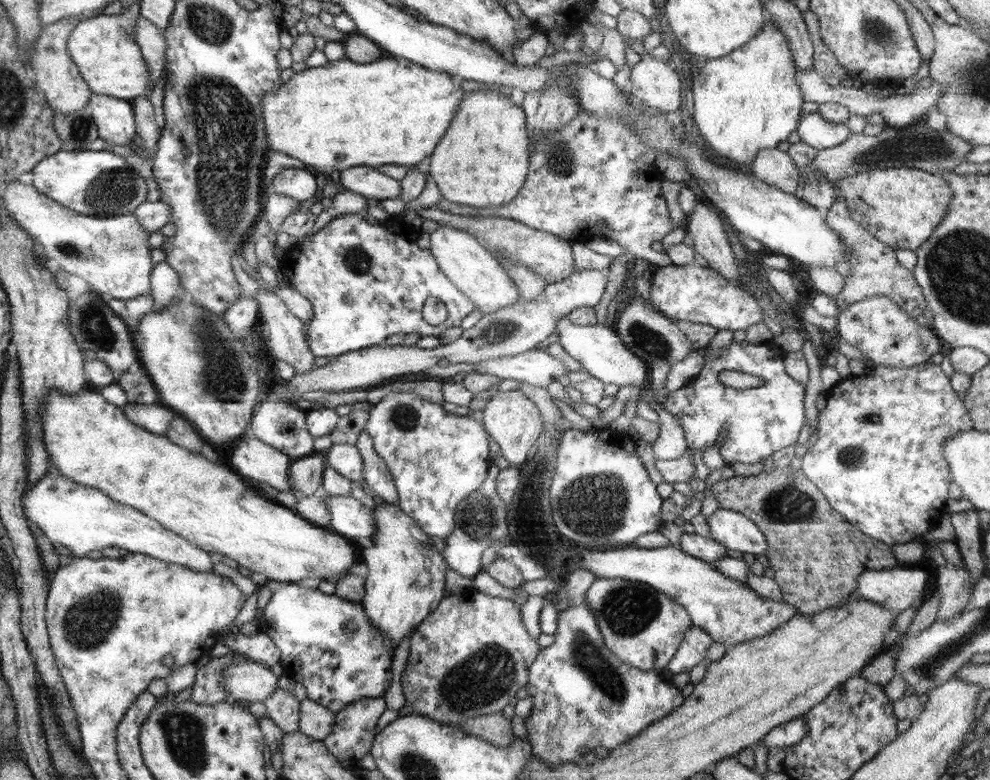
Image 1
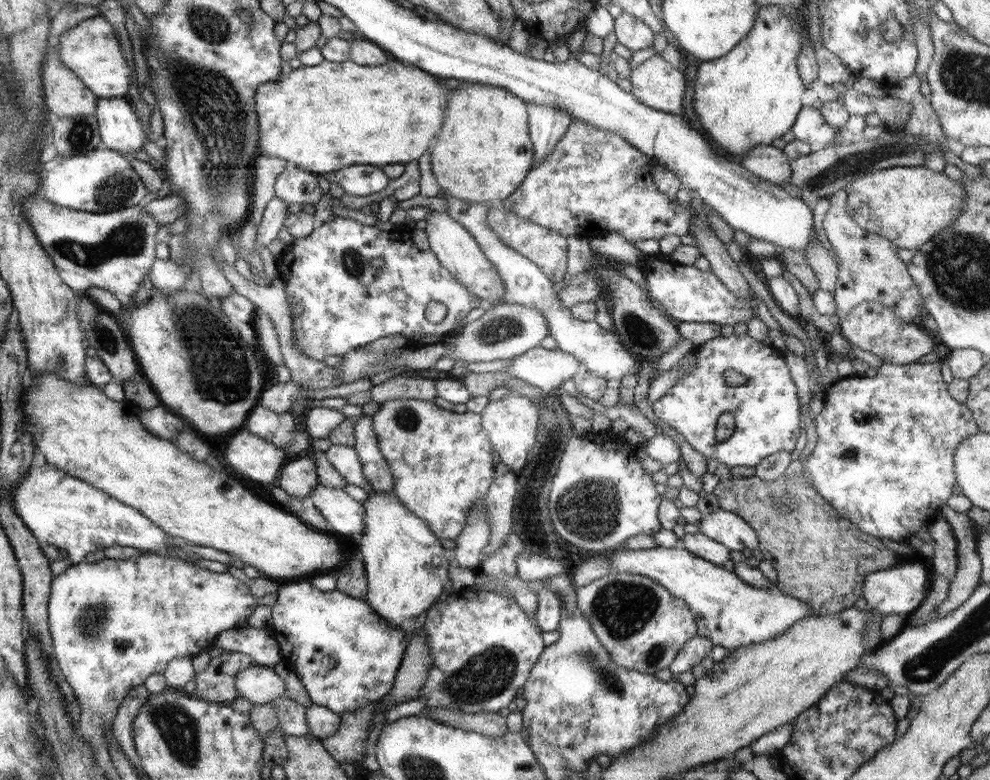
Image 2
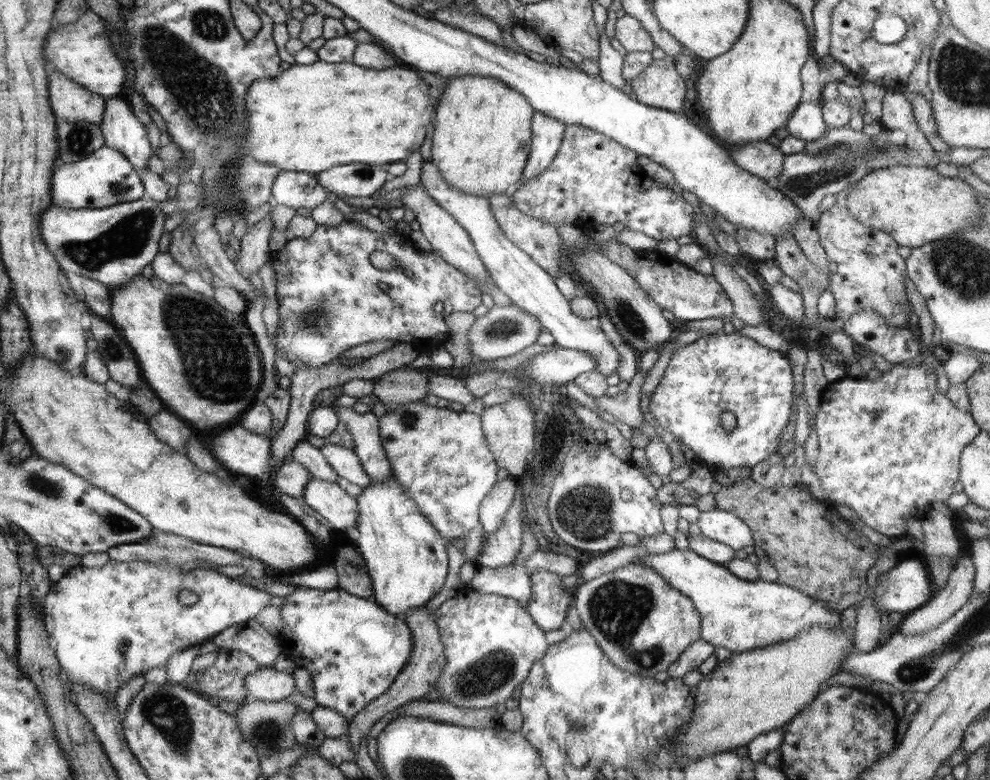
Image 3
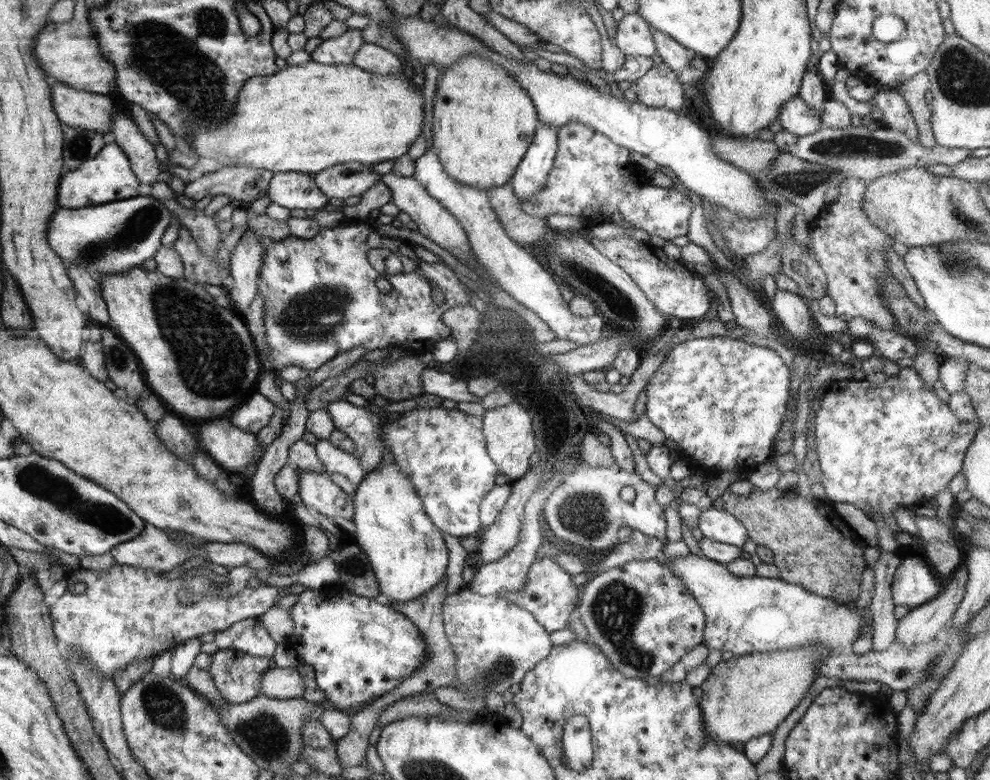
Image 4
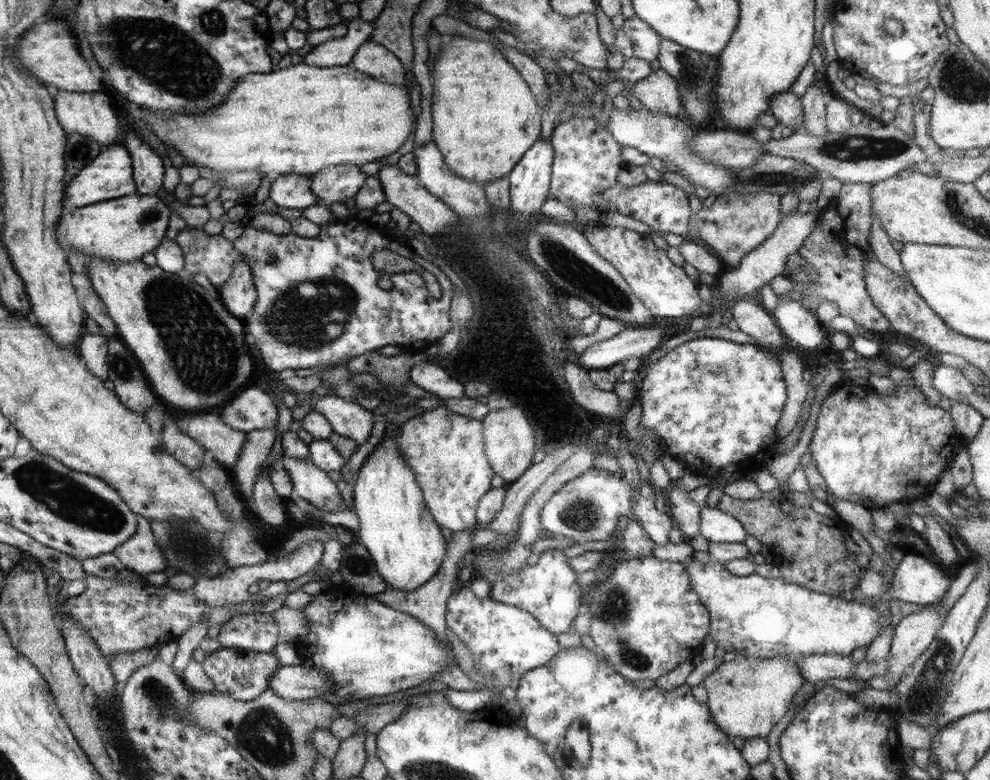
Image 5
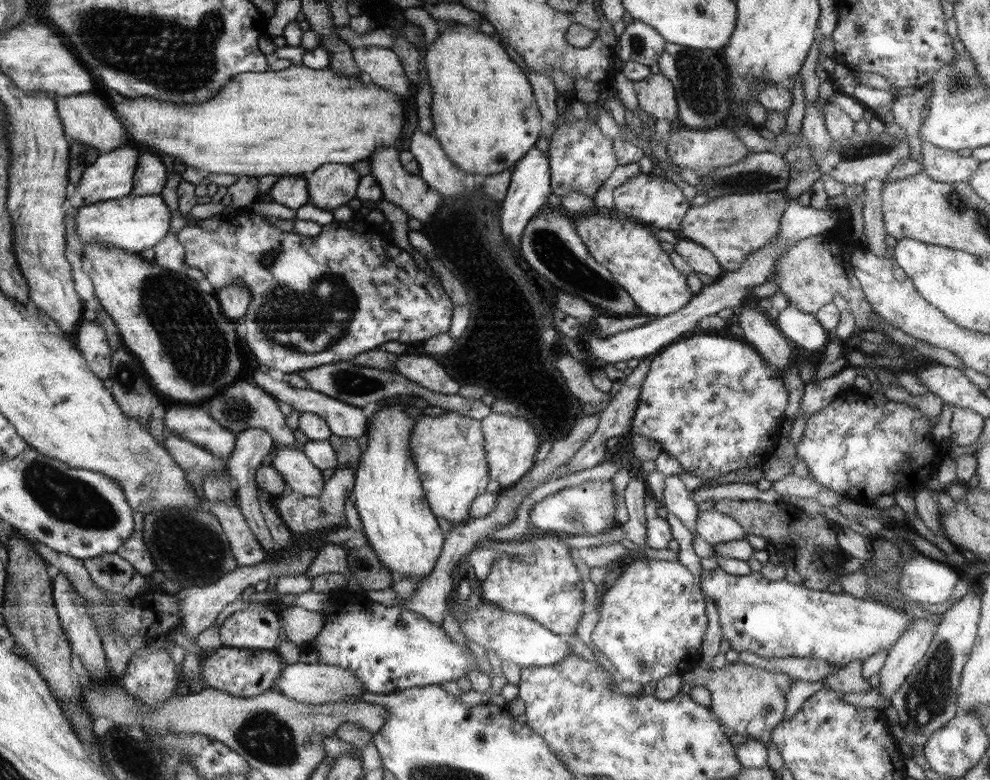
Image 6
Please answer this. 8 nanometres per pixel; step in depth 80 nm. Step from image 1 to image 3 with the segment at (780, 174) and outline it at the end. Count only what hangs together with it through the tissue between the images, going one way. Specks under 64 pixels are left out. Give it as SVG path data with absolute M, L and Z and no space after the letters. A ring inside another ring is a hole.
M754 141L728 150L732 160L744 170L770 181L782 172L785 154L768 141Z

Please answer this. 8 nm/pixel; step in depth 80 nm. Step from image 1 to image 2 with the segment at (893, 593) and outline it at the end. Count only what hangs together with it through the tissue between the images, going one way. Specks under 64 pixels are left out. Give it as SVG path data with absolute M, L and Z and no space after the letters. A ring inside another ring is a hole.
M898 560L894 566L886 570L877 570L865 576L863 584L863 597L867 606L883 616L892 614L905 614L908 617L922 604L930 586L928 570L919 560Z

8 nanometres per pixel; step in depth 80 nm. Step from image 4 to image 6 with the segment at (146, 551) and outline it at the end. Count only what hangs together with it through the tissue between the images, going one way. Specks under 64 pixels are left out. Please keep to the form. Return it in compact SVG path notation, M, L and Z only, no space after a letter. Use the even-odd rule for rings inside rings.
M134 512L135 530L131 538L124 542L123 546L116 552L134 566L143 575L151 575L157 568L149 552L146 552L146 542L142 538L142 522L144 522L143 512Z

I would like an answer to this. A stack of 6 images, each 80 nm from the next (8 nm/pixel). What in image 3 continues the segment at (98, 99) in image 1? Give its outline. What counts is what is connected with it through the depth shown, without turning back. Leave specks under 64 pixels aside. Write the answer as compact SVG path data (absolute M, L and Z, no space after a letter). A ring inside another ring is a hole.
M120 96L106 98L106 113L101 122L105 145L121 151L139 171L146 168L154 154L146 128L132 114L130 106Z

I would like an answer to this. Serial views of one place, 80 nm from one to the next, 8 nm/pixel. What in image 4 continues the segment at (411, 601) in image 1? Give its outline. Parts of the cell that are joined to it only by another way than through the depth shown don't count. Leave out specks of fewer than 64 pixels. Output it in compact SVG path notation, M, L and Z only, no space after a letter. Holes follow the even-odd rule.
M384 454L385 461L376 470L367 472L364 480L352 494L355 503L355 514L351 518L356 526L356 534L352 541L366 553L372 570L376 575L379 589L389 598L389 602L406 602L424 594L432 585L438 584L447 572L449 551L443 540L443 533L426 514L421 498L415 486L404 476L394 462L392 454Z

